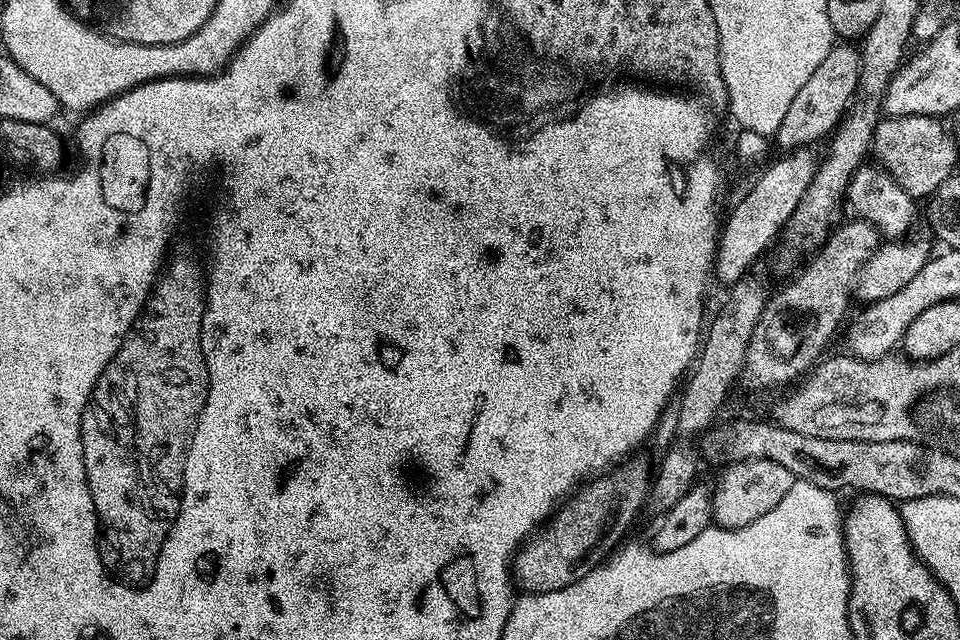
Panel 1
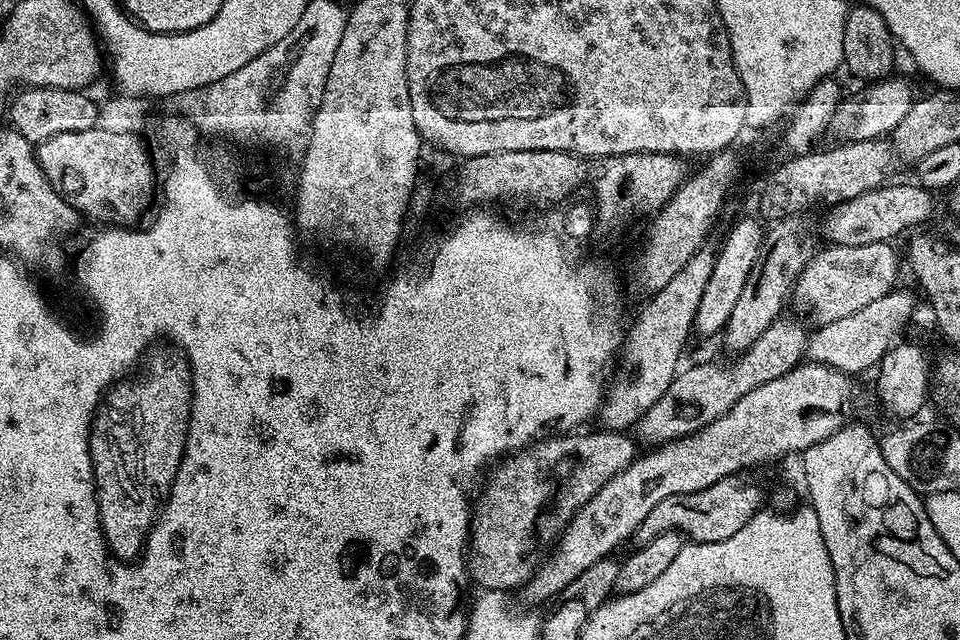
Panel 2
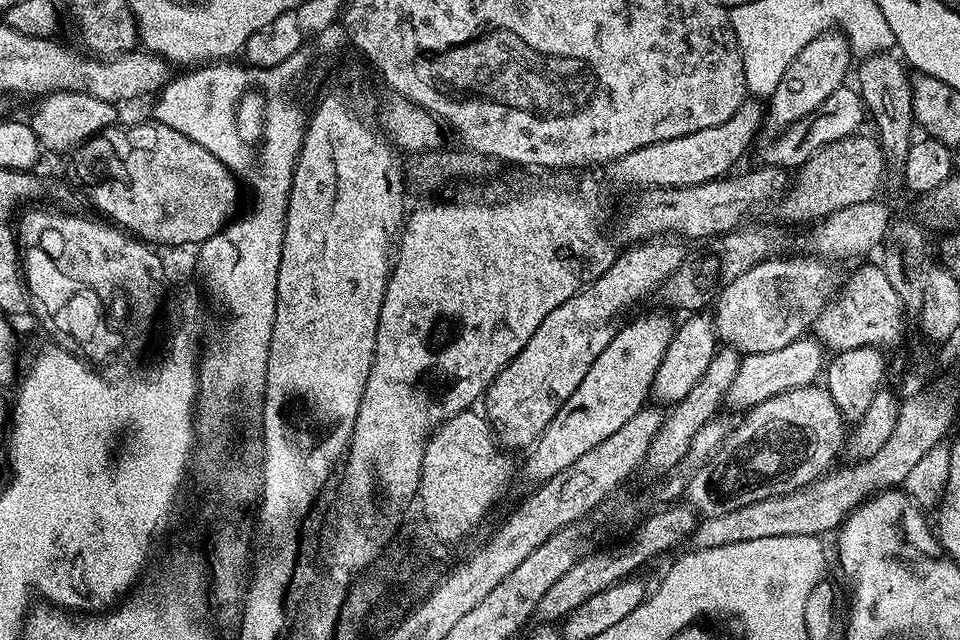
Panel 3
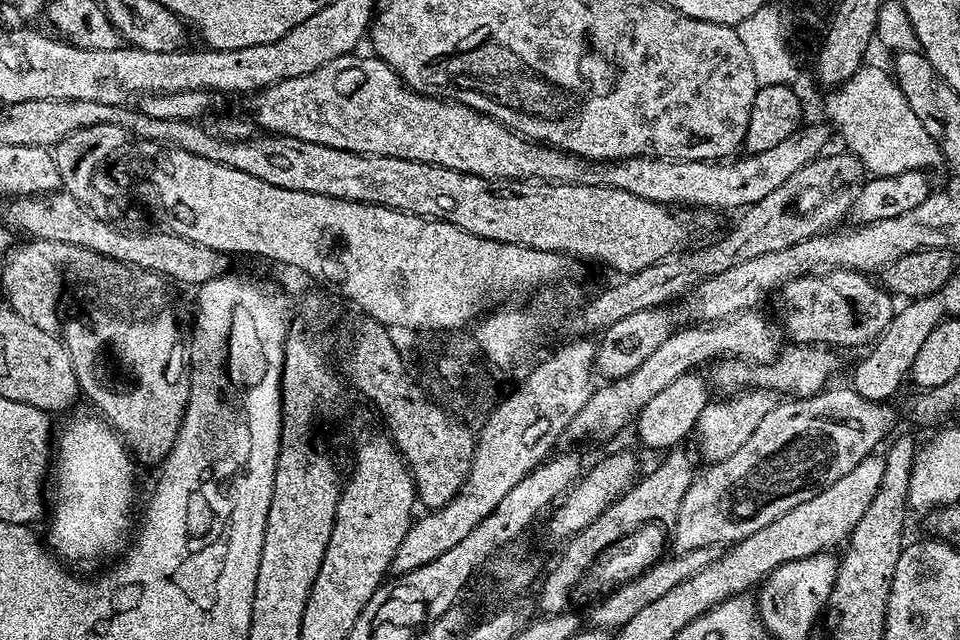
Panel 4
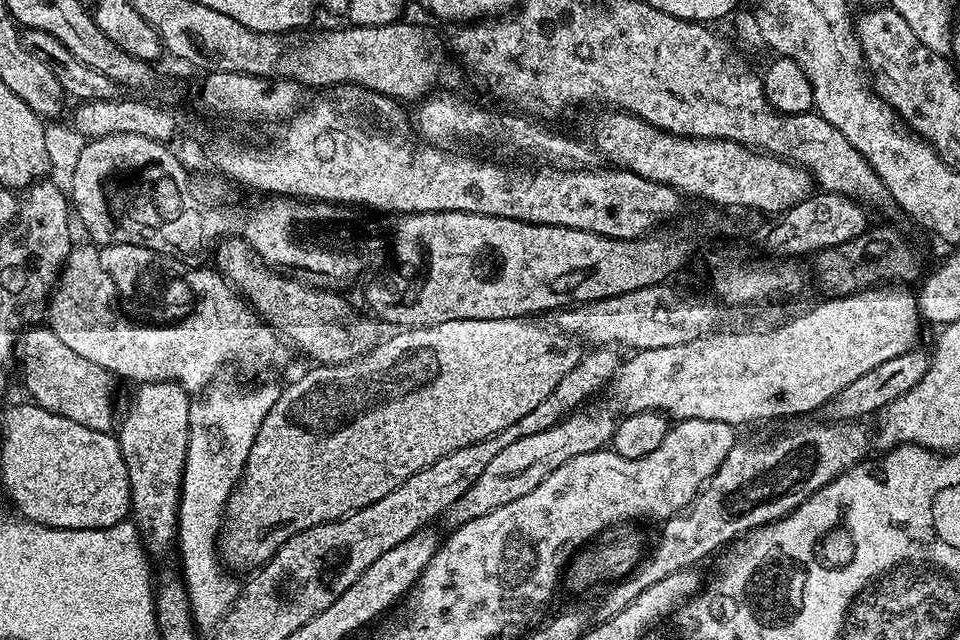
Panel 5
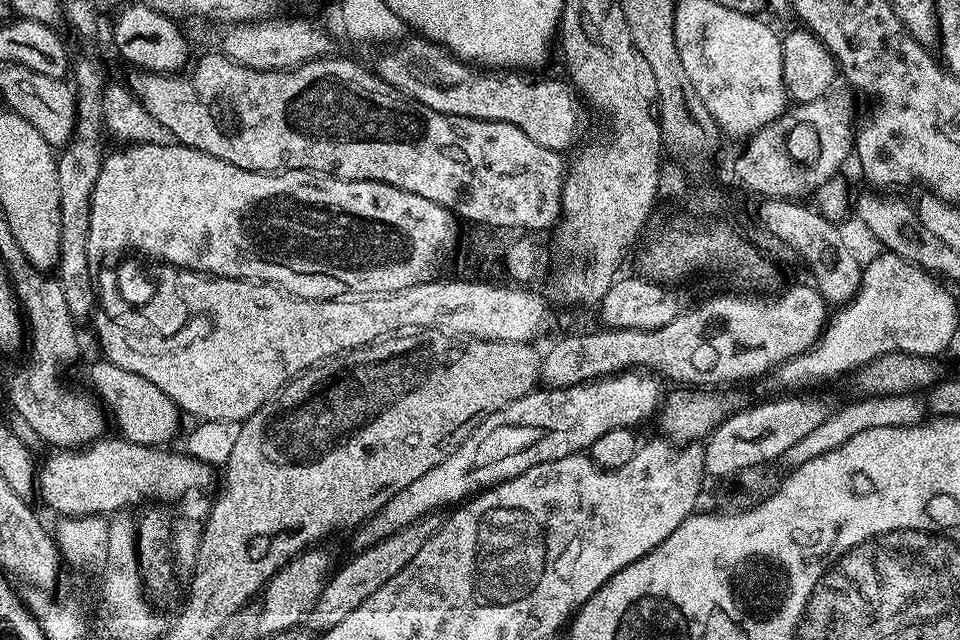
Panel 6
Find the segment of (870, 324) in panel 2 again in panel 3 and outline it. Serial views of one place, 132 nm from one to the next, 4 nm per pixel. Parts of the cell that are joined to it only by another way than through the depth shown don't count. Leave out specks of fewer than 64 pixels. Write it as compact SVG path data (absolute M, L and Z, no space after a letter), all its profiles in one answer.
M810 336L795 340L782 350L767 351L766 354L746 354L741 359L738 374L734 376L725 396L727 407L747 410L774 394L815 383L819 379L819 372L821 375L824 368L826 356L823 354L825 355L823 345Z

